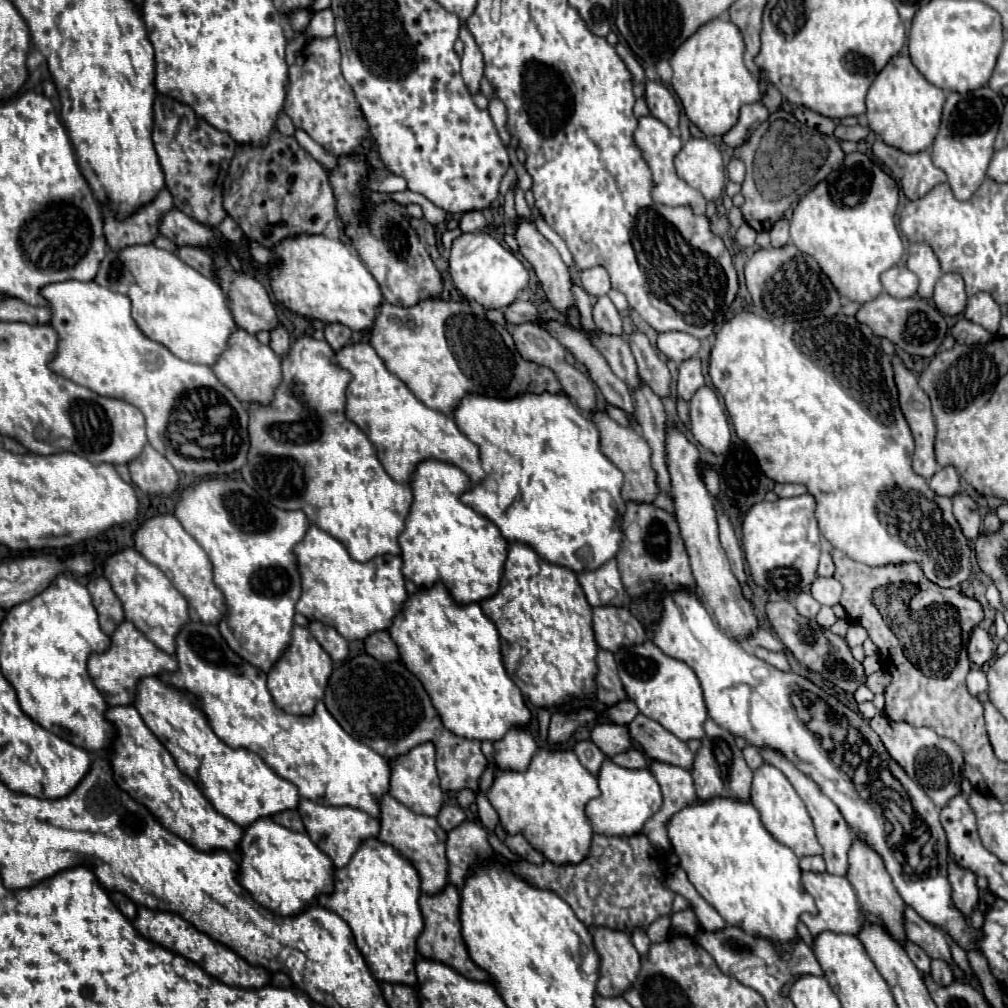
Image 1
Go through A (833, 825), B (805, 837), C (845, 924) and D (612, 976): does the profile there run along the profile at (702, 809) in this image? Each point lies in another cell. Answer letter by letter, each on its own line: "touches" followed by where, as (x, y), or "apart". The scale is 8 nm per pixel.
A: apart
B: touches (770, 832)
C: touches (809, 894)
D: apart

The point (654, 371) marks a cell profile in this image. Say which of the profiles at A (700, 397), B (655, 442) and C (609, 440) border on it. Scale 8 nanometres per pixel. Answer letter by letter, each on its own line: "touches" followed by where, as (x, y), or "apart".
A: apart
B: touches (653, 390)
C: apart

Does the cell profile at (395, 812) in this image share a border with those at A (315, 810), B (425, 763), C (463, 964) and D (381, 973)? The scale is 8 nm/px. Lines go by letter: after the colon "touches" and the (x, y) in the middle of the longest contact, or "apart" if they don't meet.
A: touches (379, 827)
B: touches (407, 806)
C: touches (434, 892)
D: touches (405, 858)

